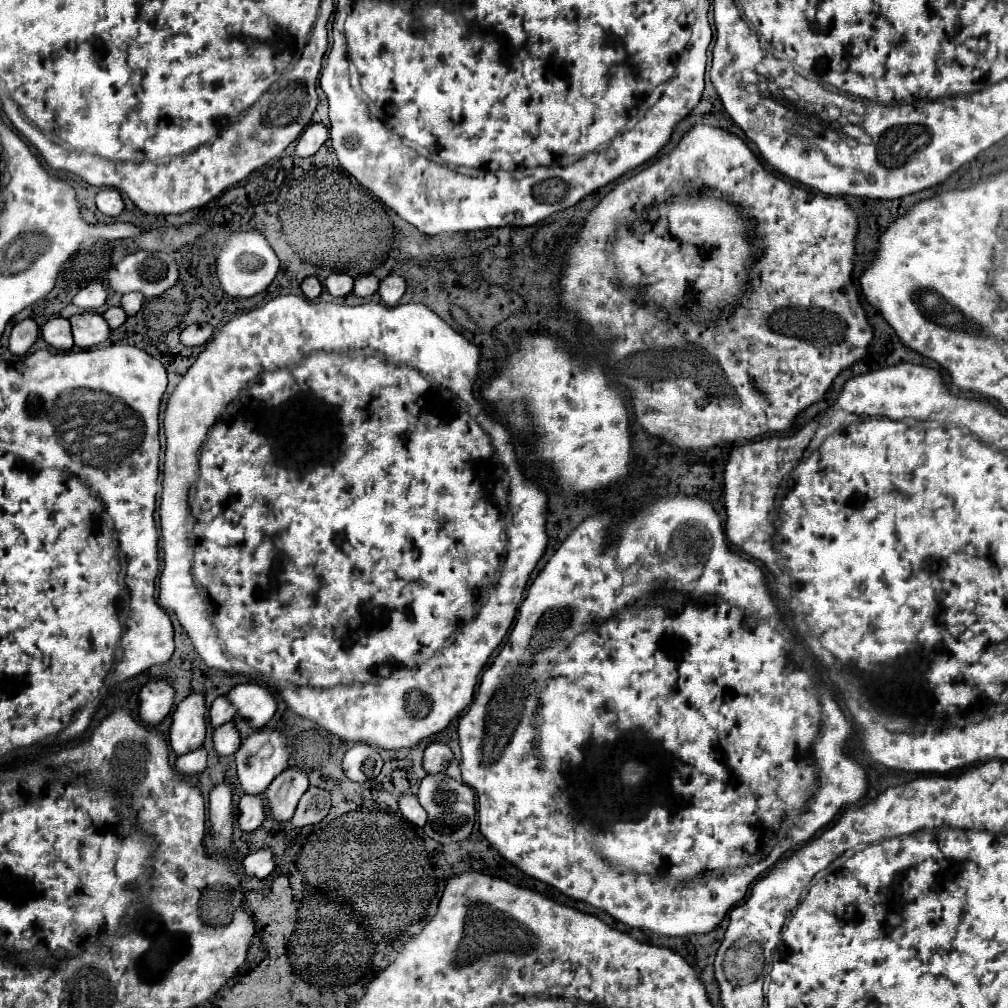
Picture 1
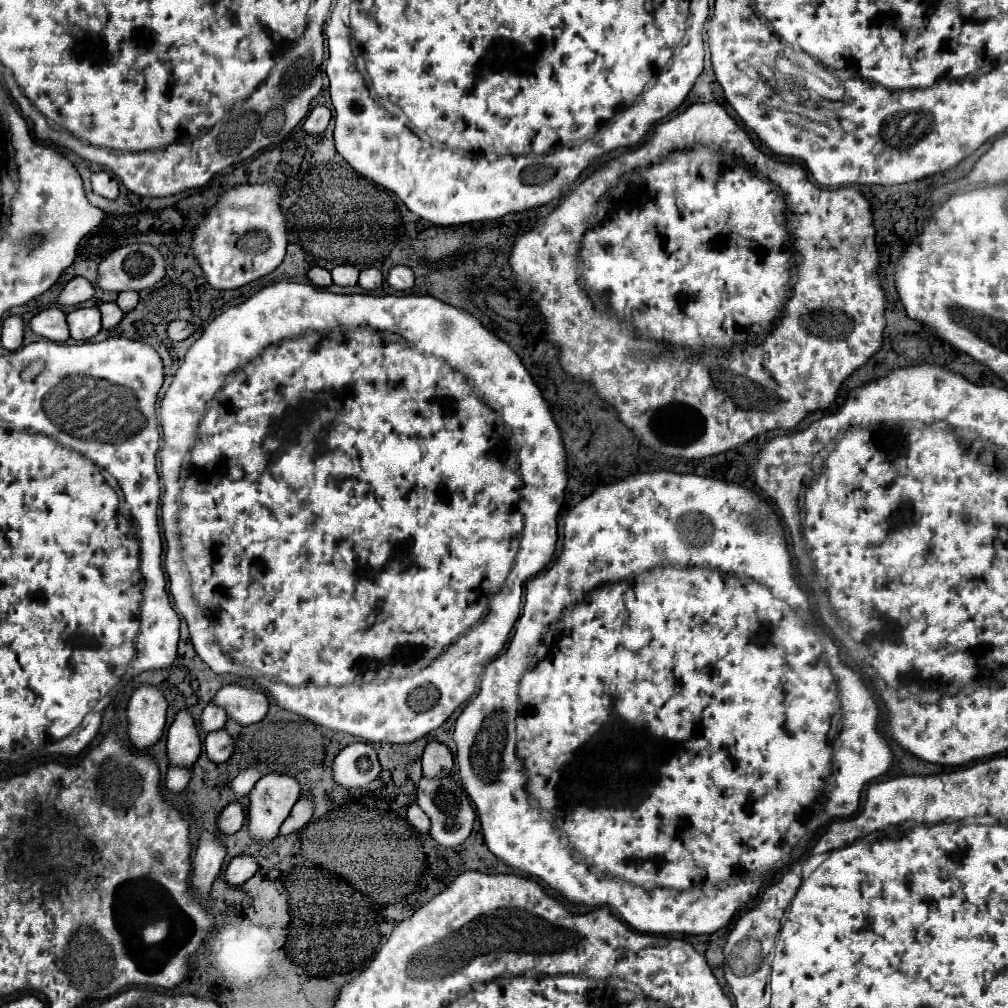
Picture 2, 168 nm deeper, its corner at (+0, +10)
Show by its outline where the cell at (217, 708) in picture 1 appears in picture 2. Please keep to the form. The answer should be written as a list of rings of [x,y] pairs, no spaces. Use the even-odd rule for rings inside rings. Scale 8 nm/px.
[[[210,702],[204,712],[202,712],[202,718],[200,718],[200,726],[204,732],[214,732],[214,730],[220,730],[224,724],[226,724],[226,710],[222,710],[220,706],[216,706],[214,702]]]

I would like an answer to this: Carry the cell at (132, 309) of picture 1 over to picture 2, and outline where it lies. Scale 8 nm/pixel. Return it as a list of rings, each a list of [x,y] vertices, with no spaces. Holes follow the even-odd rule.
[[[126,290],[126,292],[120,292],[118,294],[118,300],[116,304],[124,310],[124,312],[130,312],[136,304],[138,304],[138,292],[132,292],[132,290]]]

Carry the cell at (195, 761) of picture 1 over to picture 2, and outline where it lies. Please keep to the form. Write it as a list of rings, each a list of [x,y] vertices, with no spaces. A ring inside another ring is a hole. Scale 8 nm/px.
[[[170,766],[166,776],[166,788],[172,792],[182,792],[192,778],[192,770],[186,766]]]

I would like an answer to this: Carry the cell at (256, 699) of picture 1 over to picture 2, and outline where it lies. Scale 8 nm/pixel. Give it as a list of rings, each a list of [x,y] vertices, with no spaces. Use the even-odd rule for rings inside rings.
[[[226,684],[214,696],[214,702],[240,724],[256,724],[268,712],[268,696],[258,688],[242,684]]]

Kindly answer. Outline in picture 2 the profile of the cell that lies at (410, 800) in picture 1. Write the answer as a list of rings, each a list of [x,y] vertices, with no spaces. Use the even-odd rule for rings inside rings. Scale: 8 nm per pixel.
[[[414,802],[408,806],[408,822],[418,830],[418,832],[428,832],[428,816],[424,814],[424,810],[420,810],[420,806]]]

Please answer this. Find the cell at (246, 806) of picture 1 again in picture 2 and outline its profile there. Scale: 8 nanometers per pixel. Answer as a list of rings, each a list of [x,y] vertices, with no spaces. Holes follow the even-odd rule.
[[[230,802],[218,816],[218,828],[224,832],[224,834],[236,834],[242,824],[246,822],[246,810],[240,802]]]

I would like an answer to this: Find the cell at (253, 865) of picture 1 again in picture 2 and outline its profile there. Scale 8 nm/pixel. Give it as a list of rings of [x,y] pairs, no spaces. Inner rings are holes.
[[[240,854],[236,858],[232,858],[232,862],[228,864],[226,872],[224,872],[224,878],[228,884],[232,886],[240,886],[244,884],[248,878],[252,878],[256,872],[258,872],[260,864],[254,856],[246,856],[246,854]]]

